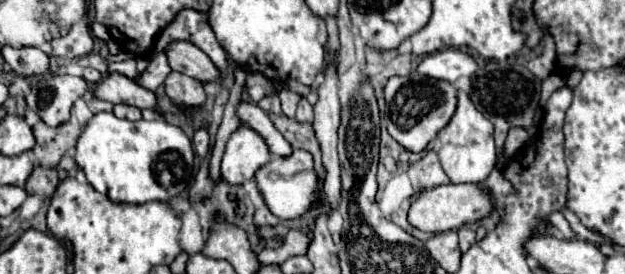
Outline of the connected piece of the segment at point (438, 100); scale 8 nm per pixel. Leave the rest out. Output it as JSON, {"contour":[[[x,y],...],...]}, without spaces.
{"contour":[[[392,77],[386,85],[386,109],[390,137],[404,149],[420,153],[452,117],[452,111],[456,109],[456,87],[452,83],[430,77]]]}

